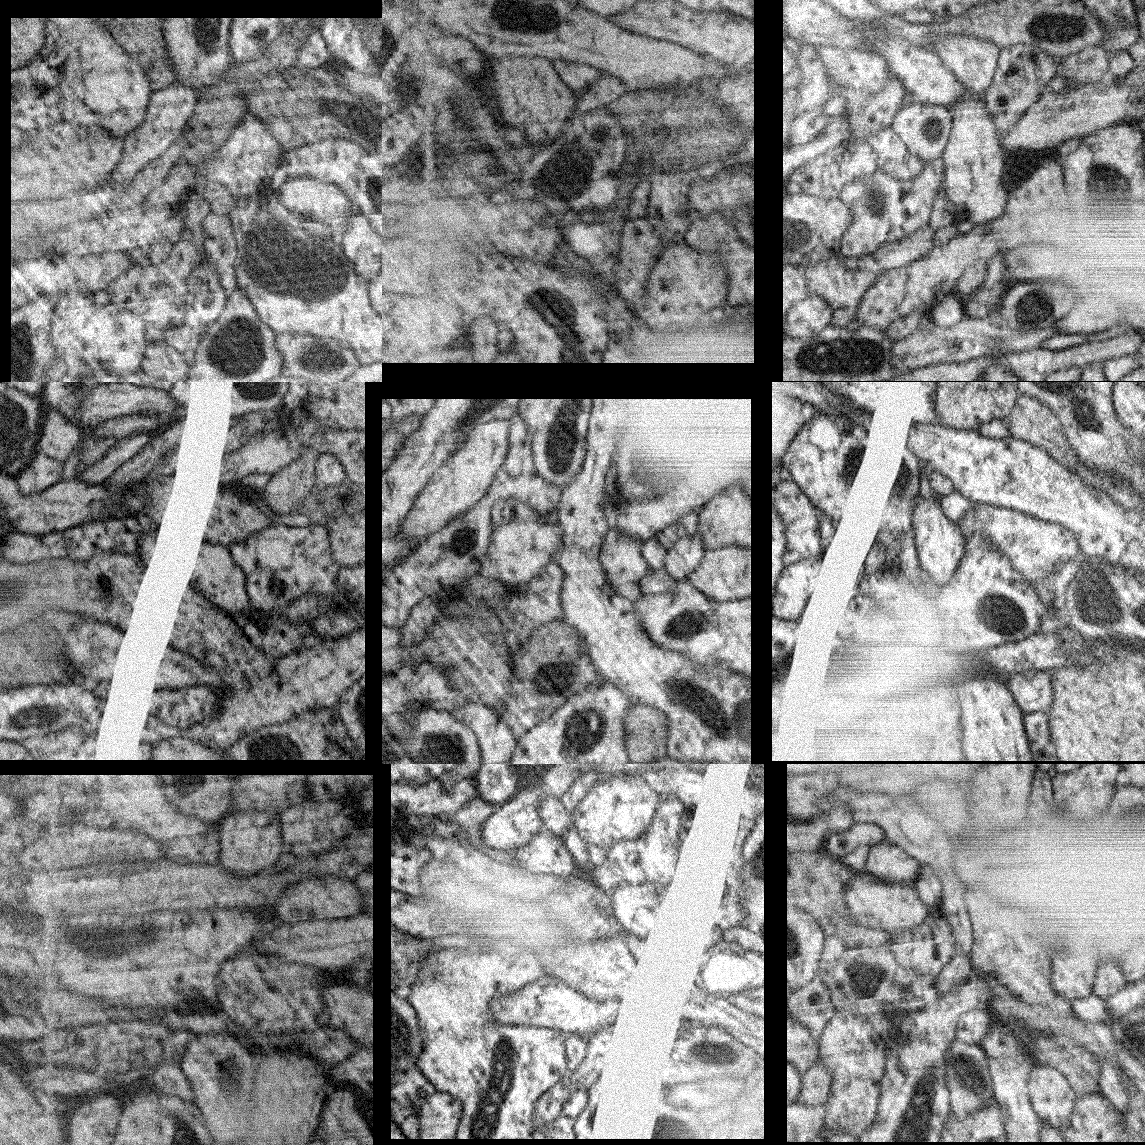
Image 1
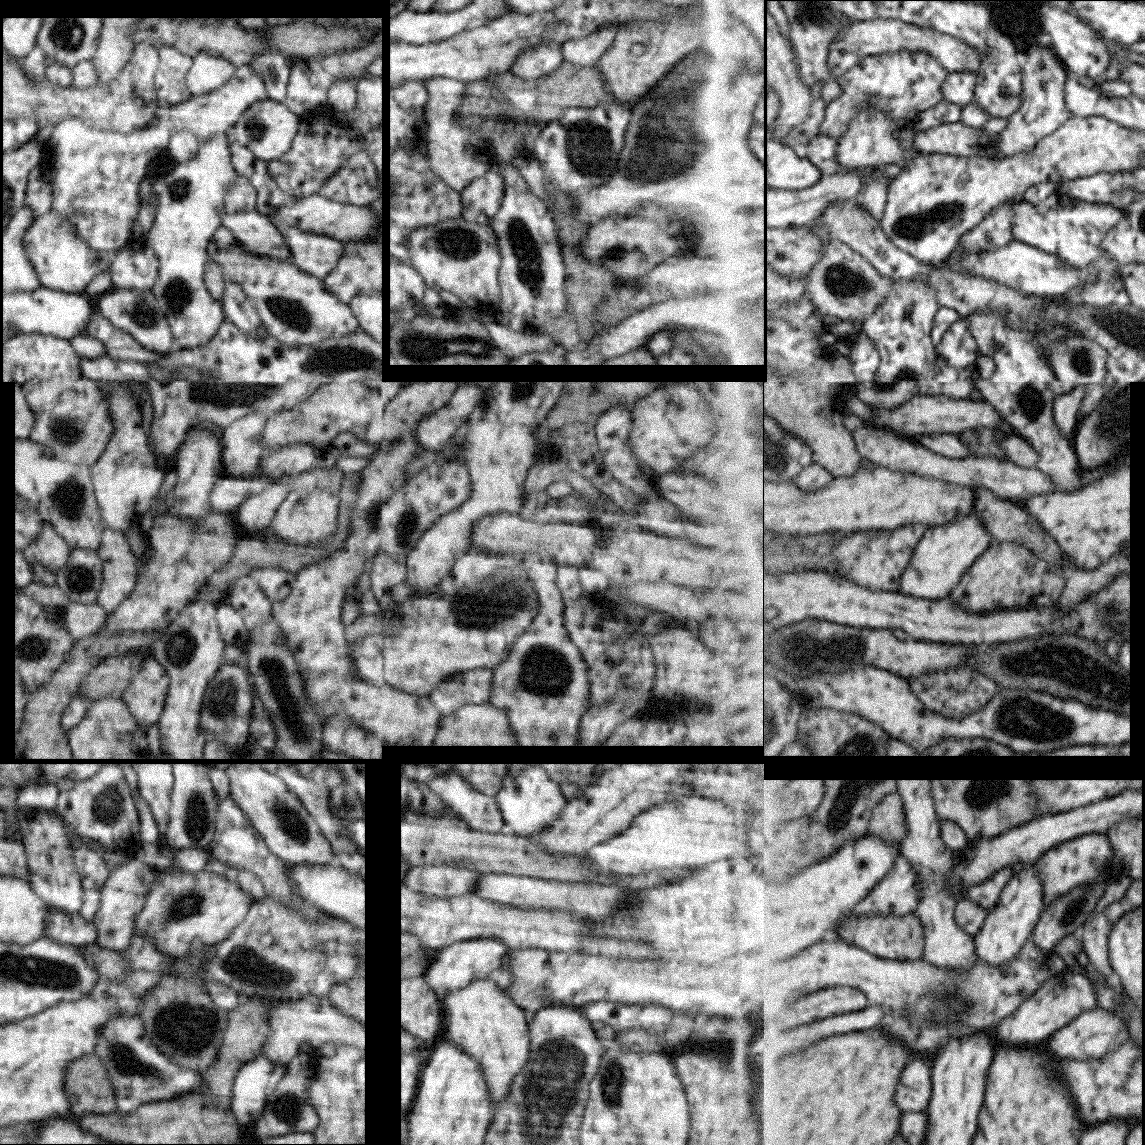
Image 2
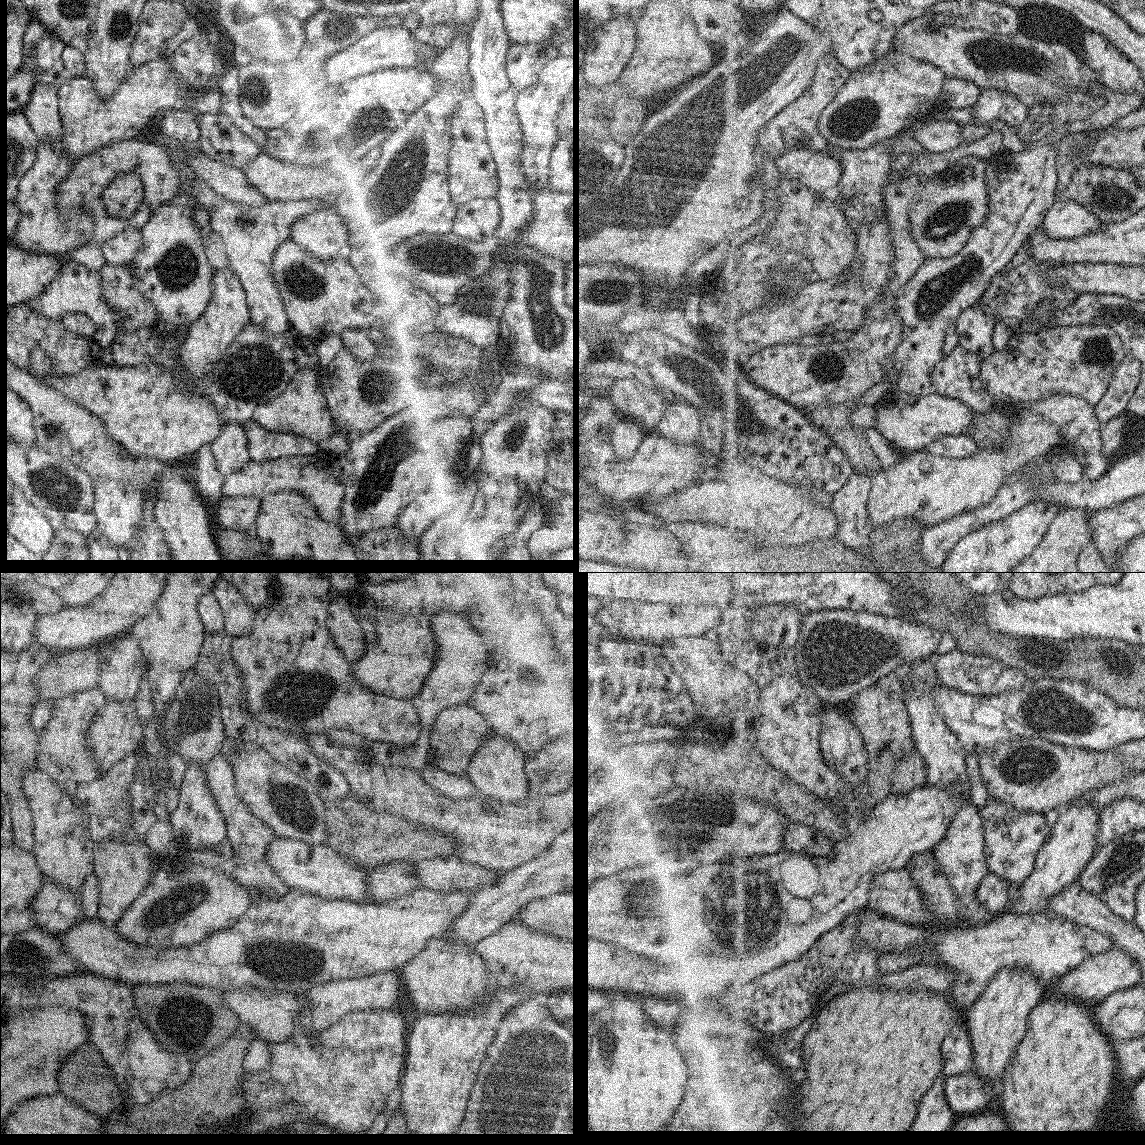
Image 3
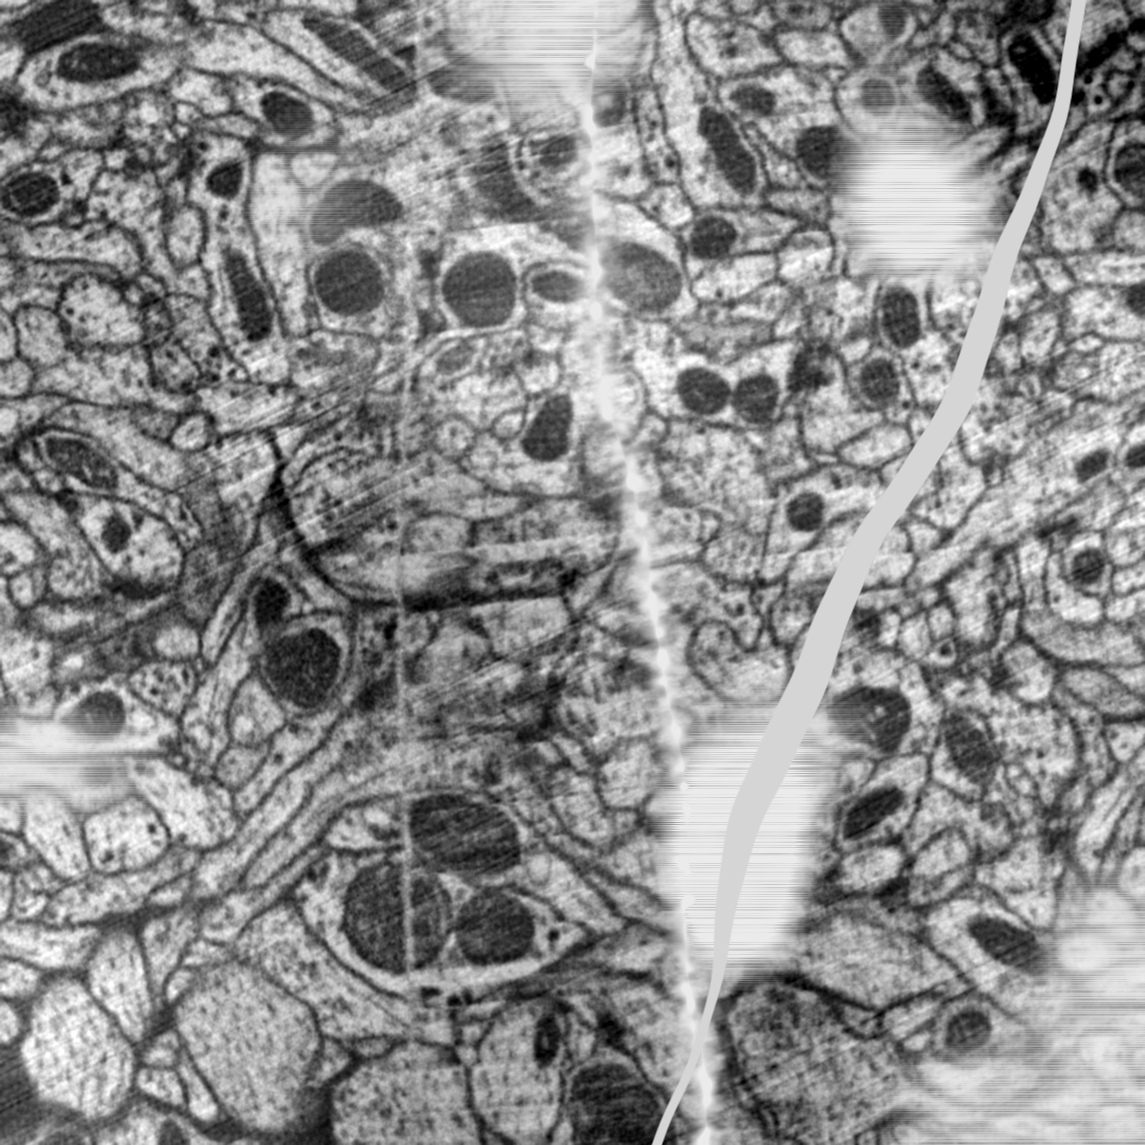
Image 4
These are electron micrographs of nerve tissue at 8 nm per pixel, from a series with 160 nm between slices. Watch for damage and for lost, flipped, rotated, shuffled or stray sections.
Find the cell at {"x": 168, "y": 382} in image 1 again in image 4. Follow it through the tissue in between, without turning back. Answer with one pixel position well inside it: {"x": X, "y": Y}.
{"x": 168, "y": 362}

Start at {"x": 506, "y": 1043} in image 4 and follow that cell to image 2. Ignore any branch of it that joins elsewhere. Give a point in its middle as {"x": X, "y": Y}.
{"x": 632, "y": 1132}

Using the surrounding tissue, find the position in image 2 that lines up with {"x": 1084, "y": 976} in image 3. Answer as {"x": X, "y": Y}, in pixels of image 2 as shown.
{"x": 1062, "y": 1005}

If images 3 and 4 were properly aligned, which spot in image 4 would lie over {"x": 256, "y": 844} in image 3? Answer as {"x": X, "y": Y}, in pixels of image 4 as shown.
{"x": 890, "y": 858}

